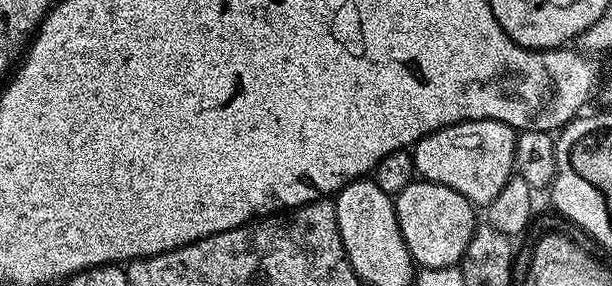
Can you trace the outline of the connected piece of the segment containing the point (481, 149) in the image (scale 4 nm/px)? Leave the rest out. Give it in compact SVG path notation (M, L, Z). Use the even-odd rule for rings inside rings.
M480 118L423 136L412 147L411 157L418 175L424 181L455 188L455 192L472 202L474 207L488 208L491 200L503 192L503 184L514 177L517 138L518 131L513 127Z

